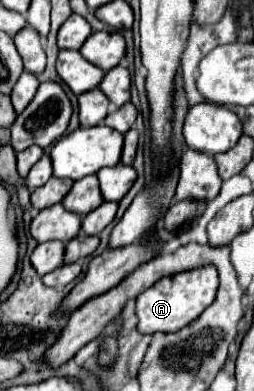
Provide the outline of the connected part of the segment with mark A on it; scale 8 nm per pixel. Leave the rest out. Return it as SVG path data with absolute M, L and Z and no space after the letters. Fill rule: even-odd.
M202 267L186 273L178 273L174 277L164 277L156 281L152 287L148 287L144 293L136 299L136 317L138 317L138 333L152 335L152 333L170 333L178 331L200 313L212 305L218 289L218 273L214 267Z

